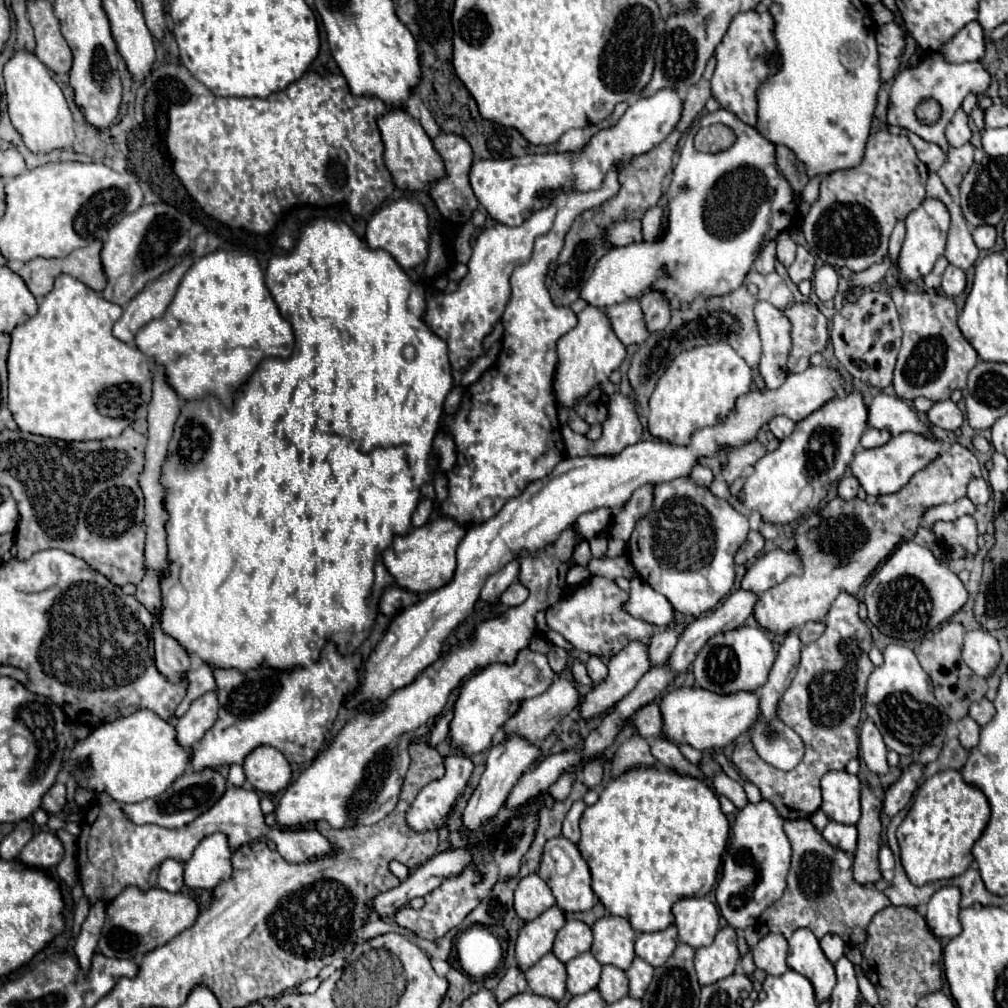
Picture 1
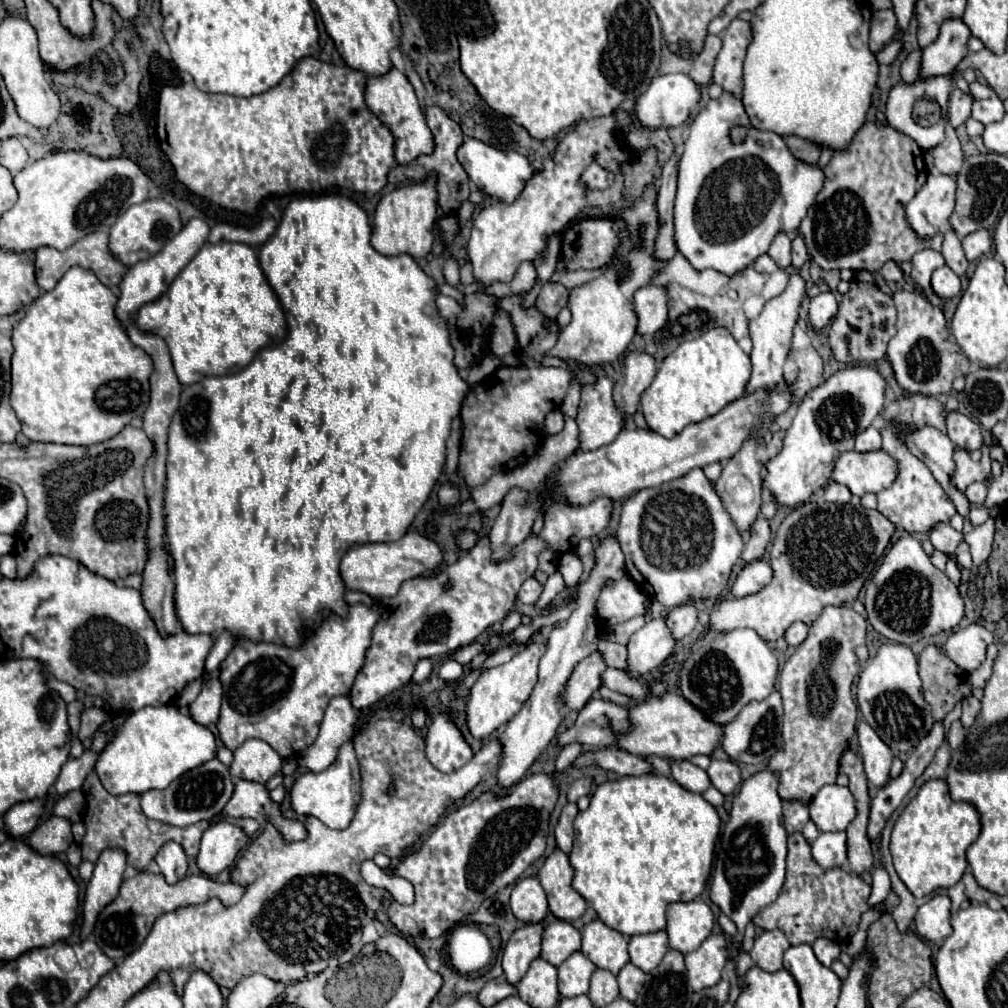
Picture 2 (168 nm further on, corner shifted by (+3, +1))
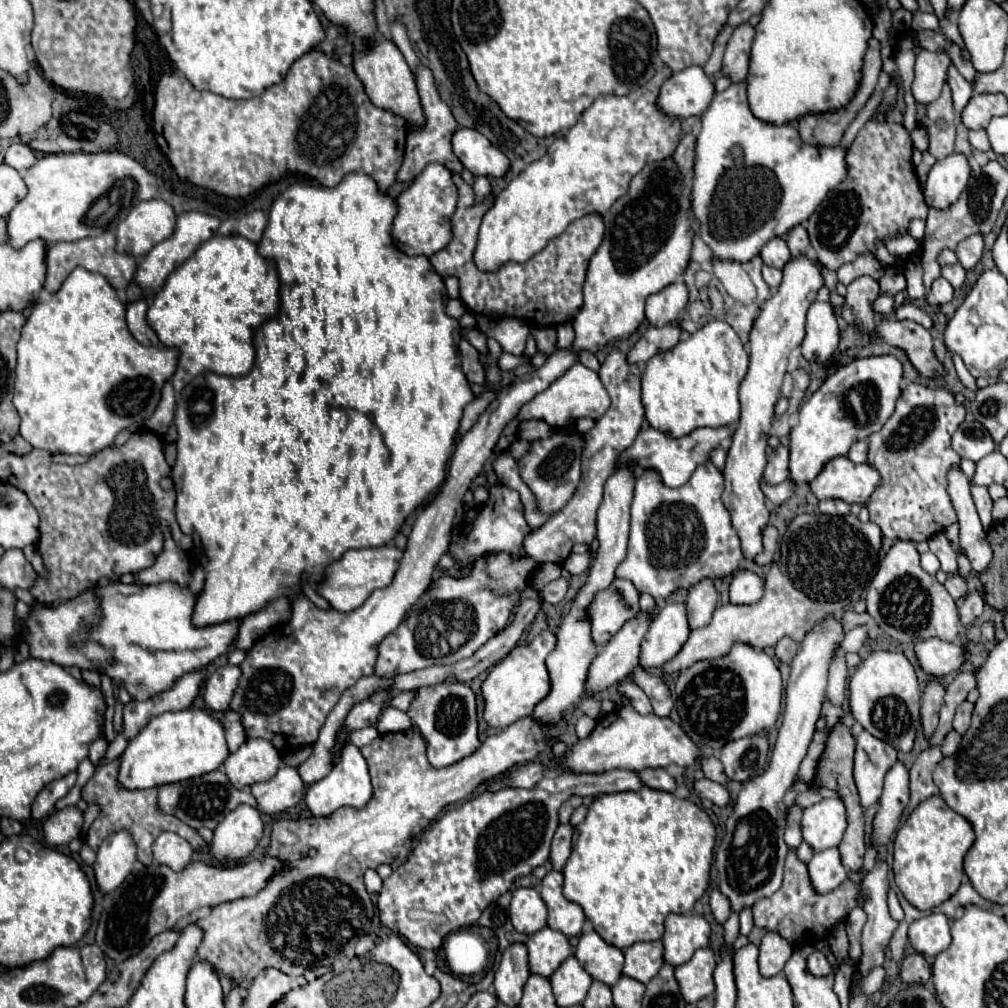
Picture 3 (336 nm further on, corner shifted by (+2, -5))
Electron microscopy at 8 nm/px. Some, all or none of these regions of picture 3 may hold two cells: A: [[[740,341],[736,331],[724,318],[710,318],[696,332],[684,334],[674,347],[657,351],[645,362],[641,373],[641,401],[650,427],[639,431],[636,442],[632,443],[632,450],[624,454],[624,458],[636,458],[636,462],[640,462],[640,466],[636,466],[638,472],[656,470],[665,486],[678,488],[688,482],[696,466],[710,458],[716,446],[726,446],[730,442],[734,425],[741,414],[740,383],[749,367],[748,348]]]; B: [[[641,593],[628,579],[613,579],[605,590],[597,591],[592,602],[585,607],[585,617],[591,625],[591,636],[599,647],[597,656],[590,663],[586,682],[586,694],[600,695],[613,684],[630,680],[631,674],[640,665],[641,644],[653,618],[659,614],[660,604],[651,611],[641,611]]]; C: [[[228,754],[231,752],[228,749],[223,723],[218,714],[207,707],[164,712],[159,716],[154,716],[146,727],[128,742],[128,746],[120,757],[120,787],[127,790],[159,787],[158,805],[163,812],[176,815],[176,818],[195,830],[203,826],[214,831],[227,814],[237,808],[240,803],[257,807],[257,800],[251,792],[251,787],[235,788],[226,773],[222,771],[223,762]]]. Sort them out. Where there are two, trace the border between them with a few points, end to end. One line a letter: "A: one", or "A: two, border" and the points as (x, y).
A: two, border (650, 427), (668, 431), (676, 437), (683, 436), (700, 427), (730, 426), (732, 428)
B: two, border (640, 611), (628, 619), (606, 644), (599, 647)
C: two, border (221, 769), (214, 769), (195, 777), (158, 786)

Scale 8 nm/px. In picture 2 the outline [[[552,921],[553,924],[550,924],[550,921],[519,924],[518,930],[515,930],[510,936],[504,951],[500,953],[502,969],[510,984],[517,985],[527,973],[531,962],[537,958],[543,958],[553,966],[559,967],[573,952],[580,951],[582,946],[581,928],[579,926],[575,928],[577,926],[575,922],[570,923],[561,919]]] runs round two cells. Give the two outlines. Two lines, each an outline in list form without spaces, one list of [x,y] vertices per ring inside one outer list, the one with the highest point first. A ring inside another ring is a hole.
[[[553,919],[545,922],[542,936],[540,958],[559,967],[573,952],[580,951],[582,946],[581,928],[575,928],[575,922]]]
[[[545,922],[519,924],[500,953],[502,969],[507,981],[517,985],[525,976],[533,960],[540,958]]]

